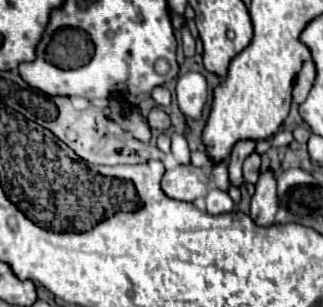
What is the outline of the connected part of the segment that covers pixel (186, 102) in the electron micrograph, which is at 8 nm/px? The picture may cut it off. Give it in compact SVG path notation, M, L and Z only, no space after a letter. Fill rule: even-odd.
M187 72L177 78L175 88L177 104L183 116L189 120L199 120L203 114L203 108L207 104L207 82L205 76L199 72Z

